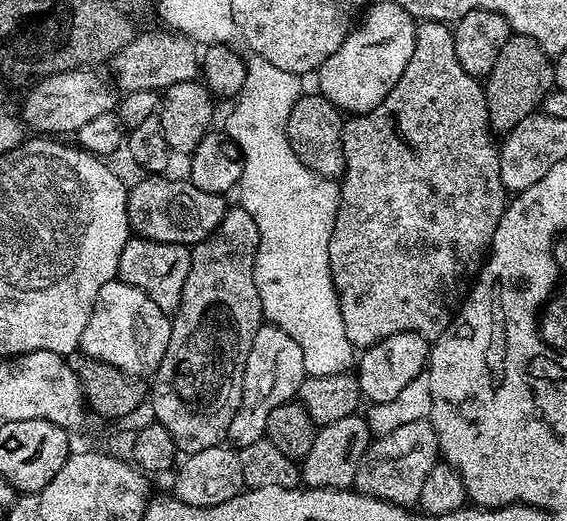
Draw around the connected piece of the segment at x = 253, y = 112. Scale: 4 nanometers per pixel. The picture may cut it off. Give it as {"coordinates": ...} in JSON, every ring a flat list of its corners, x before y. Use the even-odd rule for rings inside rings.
{"coordinates":[[256,55,246,56,245,66,247,79,243,79,243,87,232,102,233,110,230,111,223,129,241,148,241,158,245,161,239,186,240,208,245,209,247,215,255,219,255,227,259,227,259,247,253,274,261,300,261,312,268,324,287,331,287,335,291,335,291,339,299,343,299,348,303,351,303,367,308,376,350,372,355,365,355,350,343,331,343,315,339,311,339,299,329,266,329,244,337,218,341,186,334,178,320,177,303,167,295,151,291,151,285,128,291,115,291,107,295,107,295,103,303,95,302,78,291,71,283,71,283,67,275,67,275,63,267,63,267,59]]}

